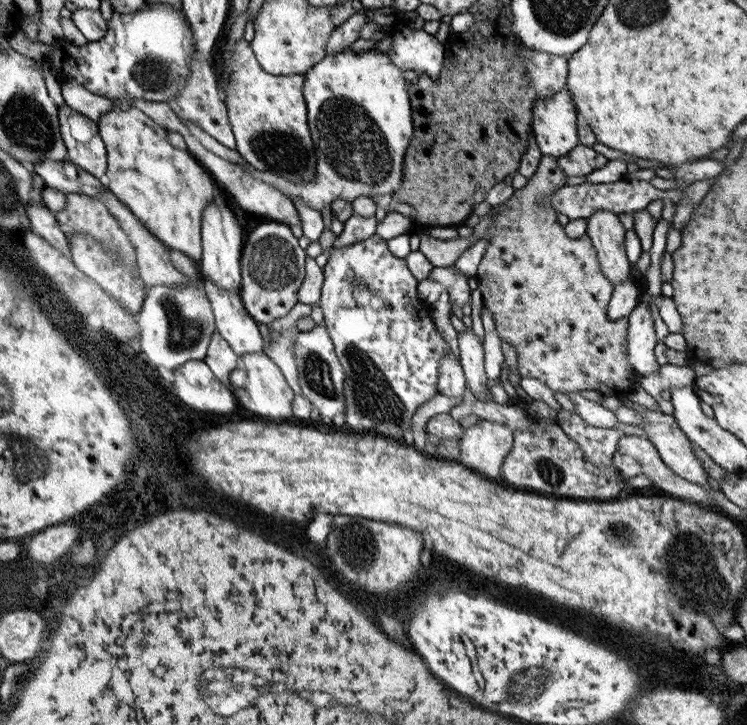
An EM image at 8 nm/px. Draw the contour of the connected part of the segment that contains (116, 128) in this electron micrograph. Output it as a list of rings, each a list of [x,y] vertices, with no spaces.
[[[132,106],[106,111],[97,122],[98,134],[106,149],[105,183],[160,242],[170,250],[178,250],[199,264],[202,256],[200,223],[202,211],[213,199],[214,181],[188,150],[177,149],[169,143],[167,130],[156,124],[145,112]]]

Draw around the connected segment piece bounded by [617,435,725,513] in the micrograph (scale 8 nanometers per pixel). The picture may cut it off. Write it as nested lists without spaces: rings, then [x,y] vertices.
[[[624,435],[619,438],[617,451],[639,462],[643,473],[650,477],[657,487],[674,497],[725,513],[721,510],[720,504],[715,504],[705,488],[678,476],[671,468],[668,468],[660,458],[654,444],[648,439],[637,435]]]

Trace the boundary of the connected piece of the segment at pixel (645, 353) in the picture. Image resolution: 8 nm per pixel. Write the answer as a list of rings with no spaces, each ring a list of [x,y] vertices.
[[[641,298],[640,300],[627,318],[629,320],[628,356],[635,372],[646,377],[658,372],[661,365],[658,364],[654,354],[658,338],[654,331],[651,307]]]

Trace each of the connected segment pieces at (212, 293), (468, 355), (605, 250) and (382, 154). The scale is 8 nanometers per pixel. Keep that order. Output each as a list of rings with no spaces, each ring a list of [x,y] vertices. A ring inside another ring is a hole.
[[[204,278],[206,296],[215,316],[215,330],[238,356],[263,352],[264,327],[256,323],[244,308],[242,299],[230,290],[216,286]]]
[[[471,328],[457,332],[460,364],[462,365],[468,388],[476,394],[488,394],[490,383],[484,370],[483,344]]]
[[[601,210],[587,219],[587,235],[596,249],[597,259],[604,276],[612,284],[632,281],[630,269],[632,263],[626,256],[624,248],[625,229],[618,215]]]
[[[351,49],[340,54],[326,55],[305,74],[303,95],[305,96],[309,131],[317,157],[317,173],[311,182],[290,182],[277,174],[256,170],[244,162],[242,168],[258,180],[282,191],[288,198],[303,200],[310,208],[320,210],[336,200],[343,198],[353,202],[358,196],[374,198],[382,194],[393,196],[401,187],[404,169],[404,156],[410,144],[412,114],[410,96],[403,72],[390,60],[386,53],[373,49],[357,54]]]

